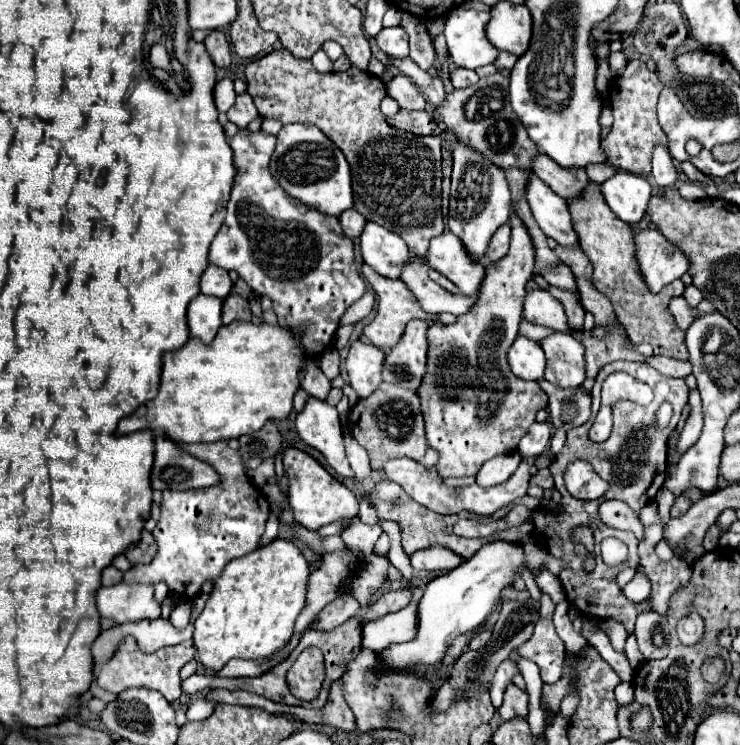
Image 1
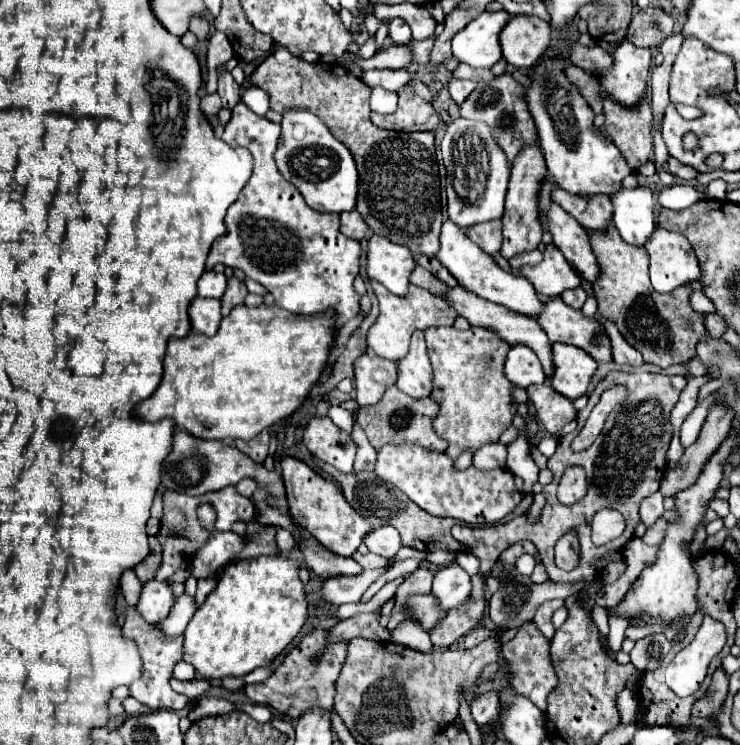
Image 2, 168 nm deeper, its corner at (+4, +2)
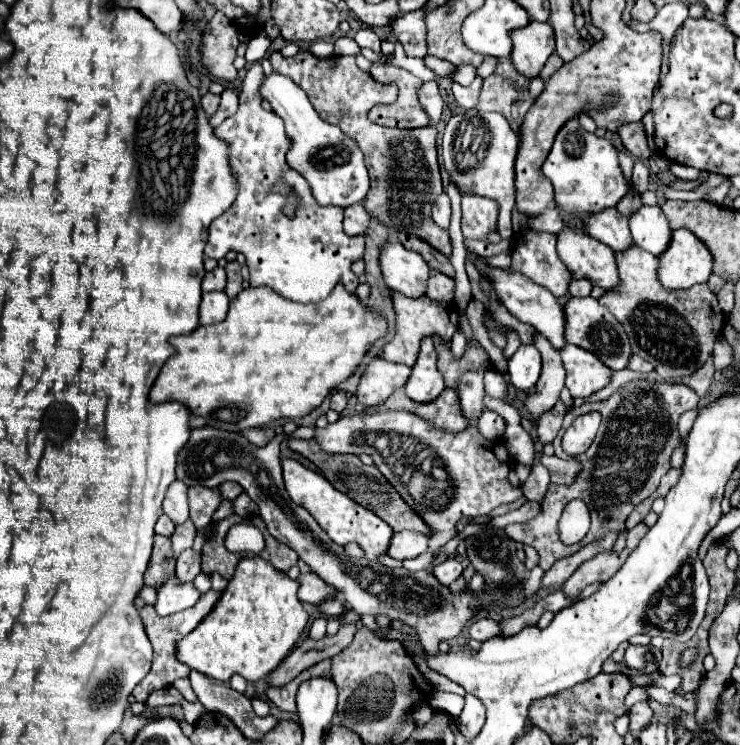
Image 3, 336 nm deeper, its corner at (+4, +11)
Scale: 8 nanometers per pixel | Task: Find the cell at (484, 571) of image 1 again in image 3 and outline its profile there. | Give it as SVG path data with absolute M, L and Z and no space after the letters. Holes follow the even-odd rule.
M445 559L443 563L433 567L433 575L443 585L449 585L451 581L455 581L461 575L461 571L463 571L463 567L461 567L461 563L457 559Z

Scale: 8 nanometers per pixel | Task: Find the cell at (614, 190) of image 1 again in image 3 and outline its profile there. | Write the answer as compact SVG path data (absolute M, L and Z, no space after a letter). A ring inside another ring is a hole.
M643 205L637 213L629 217L629 227L635 245L649 251L651 255L659 257L663 251L667 251L667 245L671 243L671 227L667 217L663 215L661 207L649 207Z

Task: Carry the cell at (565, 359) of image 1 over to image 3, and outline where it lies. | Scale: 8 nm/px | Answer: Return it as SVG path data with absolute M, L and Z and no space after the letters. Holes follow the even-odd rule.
M565 345L565 349L561 351L561 359L567 371L565 387L569 389L571 397L587 399L589 395L601 391L611 383L613 371L585 349Z

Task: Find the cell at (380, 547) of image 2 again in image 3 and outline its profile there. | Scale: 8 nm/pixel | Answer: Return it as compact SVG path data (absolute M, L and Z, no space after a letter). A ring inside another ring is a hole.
M399 531L391 539L389 555L393 559L405 561L405 559L413 559L421 555L425 549L427 549L427 535L413 533L413 531Z

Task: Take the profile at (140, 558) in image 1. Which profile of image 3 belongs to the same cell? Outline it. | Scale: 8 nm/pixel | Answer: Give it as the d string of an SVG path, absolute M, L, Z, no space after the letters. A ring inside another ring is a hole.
M155 535L153 555L145 571L145 585L159 587L163 585L163 581L169 581L173 575L175 575L175 555L171 549L171 539Z

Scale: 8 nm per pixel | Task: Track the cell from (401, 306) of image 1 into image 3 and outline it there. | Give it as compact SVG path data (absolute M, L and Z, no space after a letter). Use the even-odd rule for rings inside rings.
M395 291L391 295L393 295L393 307L397 313L397 333L391 339L391 343L385 345L383 359L391 361L391 363L403 363L409 367L415 365L423 337L437 337L447 347L451 347L451 337L457 331L457 309L451 303L449 305L439 303L439 301L429 299L427 295L419 297L419 299L409 299L409 297L403 297L401 293L395 293Z

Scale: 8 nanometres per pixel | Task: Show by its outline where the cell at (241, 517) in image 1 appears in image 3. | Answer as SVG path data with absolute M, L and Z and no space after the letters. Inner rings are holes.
M189 487L189 505L191 505L191 521L197 529L211 523L213 511L221 503L219 489L207 489L207 487Z

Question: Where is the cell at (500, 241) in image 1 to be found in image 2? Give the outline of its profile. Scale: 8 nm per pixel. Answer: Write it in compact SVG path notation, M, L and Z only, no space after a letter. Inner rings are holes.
M491 220L483 224L475 224L467 230L467 236L487 254L497 254L501 250L503 234L501 234L501 220Z

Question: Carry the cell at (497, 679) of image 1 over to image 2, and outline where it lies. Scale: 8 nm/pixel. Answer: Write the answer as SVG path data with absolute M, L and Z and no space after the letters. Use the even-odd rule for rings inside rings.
M489 690L487 694L481 694L477 700L471 702L471 716L477 724L487 724L491 718L497 716L499 708L499 692Z

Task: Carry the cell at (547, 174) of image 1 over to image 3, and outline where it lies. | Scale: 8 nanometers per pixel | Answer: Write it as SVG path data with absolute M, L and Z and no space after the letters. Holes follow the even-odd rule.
M605 209L601 213L589 215L583 221L583 227L591 237L603 241L615 253L621 253L623 249L629 249L633 245L627 217L621 215L617 209Z

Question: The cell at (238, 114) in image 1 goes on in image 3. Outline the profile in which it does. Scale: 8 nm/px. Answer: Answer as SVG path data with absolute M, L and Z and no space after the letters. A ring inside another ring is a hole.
M215 13L211 21L207 21L201 33L201 61L203 67L211 73L213 79L231 83L237 77L237 69L233 67L235 49L239 45L235 25L223 15Z

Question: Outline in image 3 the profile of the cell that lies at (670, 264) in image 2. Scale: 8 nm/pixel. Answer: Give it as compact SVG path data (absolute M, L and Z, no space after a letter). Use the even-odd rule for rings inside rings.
M677 229L673 231L673 241L669 249L659 257L661 267L659 267L659 281L667 289L689 289L697 283L707 283L711 271L713 271L713 261L711 261L711 251L699 237L695 237L687 229Z

